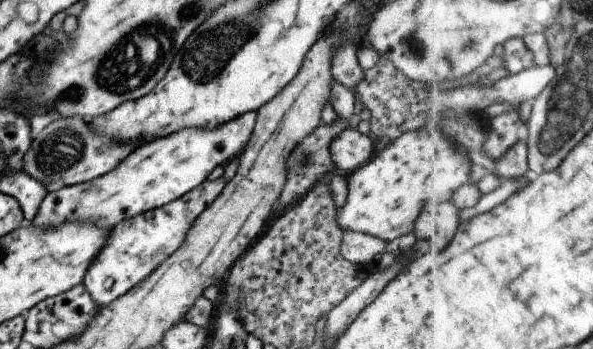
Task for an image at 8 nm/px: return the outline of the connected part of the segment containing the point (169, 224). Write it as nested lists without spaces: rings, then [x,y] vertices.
[[[224,176],[214,181],[206,179],[204,183],[186,195],[158,209],[122,221],[116,227],[108,230],[110,235],[108,235],[106,245],[102,247],[98,257],[94,257],[92,265],[86,269],[86,275],[82,281],[90,297],[96,301],[96,305],[100,305],[100,308],[107,306],[121,295],[128,293],[135,285],[144,281],[158,265],[162,265],[172,253],[176,253],[192,229],[194,221],[204,209],[212,205],[226,184]]]

